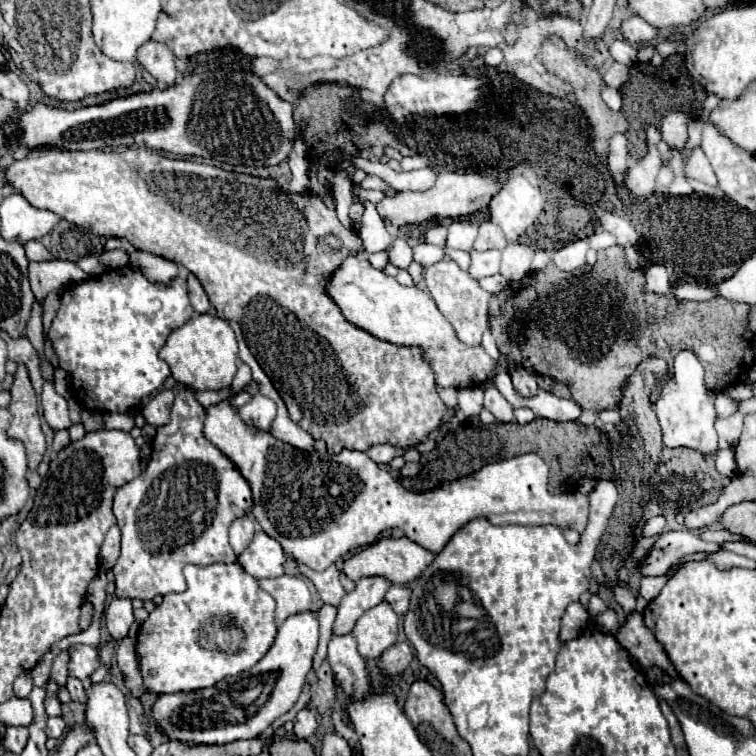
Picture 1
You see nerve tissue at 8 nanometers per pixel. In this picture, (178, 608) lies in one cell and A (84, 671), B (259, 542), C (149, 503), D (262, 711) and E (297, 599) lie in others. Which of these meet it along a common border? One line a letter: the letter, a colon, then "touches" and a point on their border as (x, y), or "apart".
A: apart
B: touches (245, 570)
C: touches (199, 565)
D: touches (227, 676)
E: touches (272, 598)

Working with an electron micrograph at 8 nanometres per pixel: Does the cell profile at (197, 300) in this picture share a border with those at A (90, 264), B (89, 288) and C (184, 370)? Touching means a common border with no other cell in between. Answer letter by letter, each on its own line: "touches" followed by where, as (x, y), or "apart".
A: apart
B: touches (188, 294)
C: touches (204, 313)

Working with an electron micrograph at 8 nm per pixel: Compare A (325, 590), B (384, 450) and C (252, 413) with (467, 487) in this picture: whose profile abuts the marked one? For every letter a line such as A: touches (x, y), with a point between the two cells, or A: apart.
A: touches (314, 569)
B: touches (379, 465)
C: touches (248, 423)

